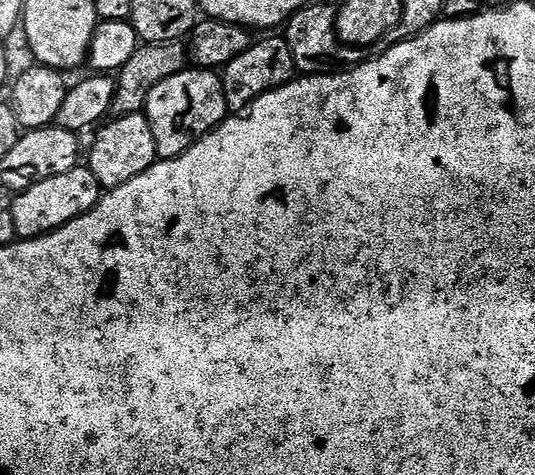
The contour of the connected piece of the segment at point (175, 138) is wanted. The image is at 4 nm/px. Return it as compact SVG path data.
M187 67L182 73L171 75L171 79L163 79L163 83L151 91L143 112L151 123L151 135L155 135L158 158L178 157L225 120L223 83L214 70Z

